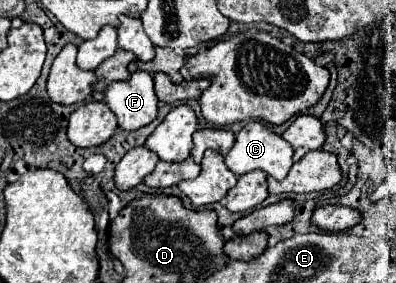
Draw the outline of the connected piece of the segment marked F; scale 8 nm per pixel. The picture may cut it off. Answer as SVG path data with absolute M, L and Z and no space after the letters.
M135 72L127 82L111 82L105 90L105 104L111 106L123 130L137 130L157 118L157 96L153 76Z

